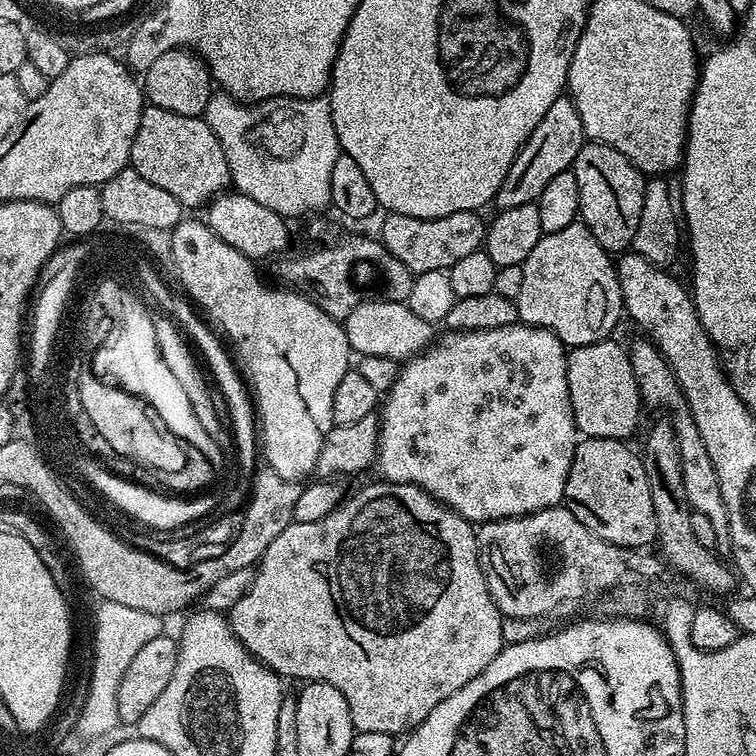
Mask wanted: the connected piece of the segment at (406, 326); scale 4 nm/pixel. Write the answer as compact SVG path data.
M364 298L352 305L348 315L343 317L344 339L349 349L353 348L356 354L360 356L377 356L378 358L390 358L397 362L403 362L410 356L424 351L429 344L433 343L434 330L433 325L417 314L411 312L407 303L399 304L393 300L382 300L379 298Z

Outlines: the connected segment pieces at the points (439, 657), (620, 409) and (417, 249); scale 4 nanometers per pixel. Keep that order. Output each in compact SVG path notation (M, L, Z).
M368 484L360 488L352 497L341 499L330 514L318 518L318 522L290 523L262 554L259 564L255 565L249 588L238 602L234 603L226 619L232 625L232 633L242 642L242 646L255 660L263 662L269 670L281 678L289 676L299 682L321 680L338 690L350 706L350 718L356 732L378 730L382 734L407 733L420 723L441 704L450 694L462 690L470 678L478 678L490 662L503 650L503 615L500 607L490 594L490 586L480 565L480 549L476 546L477 529L473 521L462 518L453 508L446 508L435 500L425 488L417 484Z
M615 339L599 340L568 352L568 397L574 414L576 431L581 437L610 438L611 440L629 439L628 435L640 424L642 401L640 391L630 366L625 345L615 344Z
M479 211L446 214L446 218L410 218L406 214L388 212L380 224L378 239L381 244L409 268L413 274L430 270L447 270L454 266L466 254L481 251L486 240L486 220Z

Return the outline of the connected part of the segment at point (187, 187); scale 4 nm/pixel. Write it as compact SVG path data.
M145 107L128 158L132 169L142 174L146 182L154 182L154 186L174 194L185 209L207 205L230 184L226 154L222 154L214 130L210 130L208 123L199 116L183 116L170 110Z

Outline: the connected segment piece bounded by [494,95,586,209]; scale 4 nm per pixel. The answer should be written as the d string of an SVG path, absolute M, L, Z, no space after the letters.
M567 95L558 97L550 106L550 110L546 110L542 122L534 126L534 134L526 138L522 150L518 150L506 178L502 178L502 186L494 201L495 207L502 209L535 204L542 190L546 190L550 178L554 178L554 174L562 174L571 169L585 143L582 118L578 118L576 103Z

